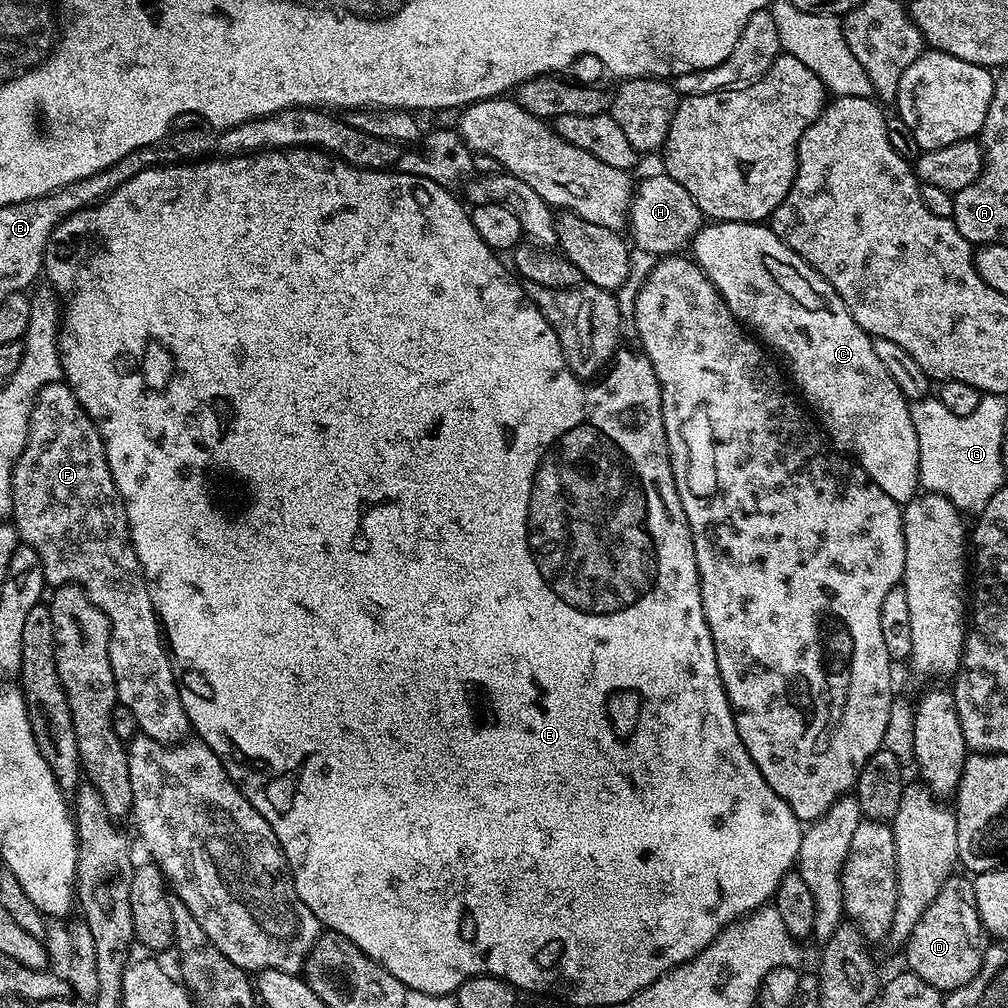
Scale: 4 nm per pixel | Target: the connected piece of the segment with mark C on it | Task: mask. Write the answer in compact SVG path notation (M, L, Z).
M764 222L705 223L699 234L692 239L690 256L710 278L741 325L751 329L773 353L781 352L784 355L784 360L792 371L794 384L796 379L798 392L800 387L799 395L818 417L831 443L854 458L860 468L866 470L869 478L883 492L890 494L890 498L894 498L896 504L903 506L917 495L920 488L918 434L914 434L910 402L902 394L902 390L898 390L898 382L890 378L890 370L882 366L878 354L874 354L873 337L864 332L858 322L854 322L850 310L845 306L843 298L836 293L834 286L830 286L830 282L826 282L826 278L822 278L822 274L811 268L797 252L790 250L790 246L786 246L786 242L782 242L778 234L774 234Z

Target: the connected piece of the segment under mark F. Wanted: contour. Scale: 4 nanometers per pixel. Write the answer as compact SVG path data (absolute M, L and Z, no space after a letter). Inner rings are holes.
M67 383L48 384L34 402L26 446L12 468L10 520L15 524L21 541L29 544L38 558L42 558L45 585L82 586L90 602L94 602L94 606L106 614L112 631L110 670L114 670L116 699L130 706L134 718L138 718L140 732L163 744L178 744L189 739L190 725L182 706L181 685L176 684L176 676L172 673L174 664L152 605L148 583L144 581L144 572L140 569L138 554L132 545L124 499L118 494L118 486L110 474L106 450L96 424L86 414Z

